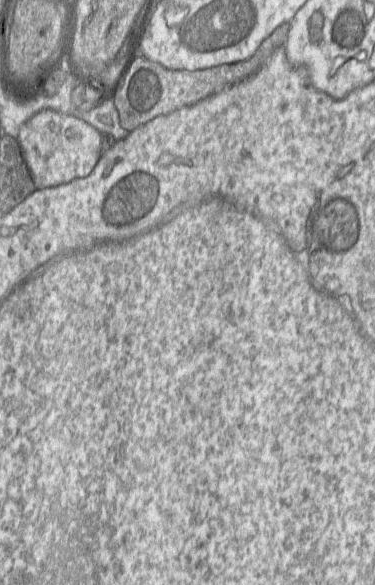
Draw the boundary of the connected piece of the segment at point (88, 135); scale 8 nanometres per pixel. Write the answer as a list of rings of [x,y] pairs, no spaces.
[[[44,109],[20,128],[17,140],[36,189],[58,186],[88,176],[102,155],[102,135],[81,118]]]

